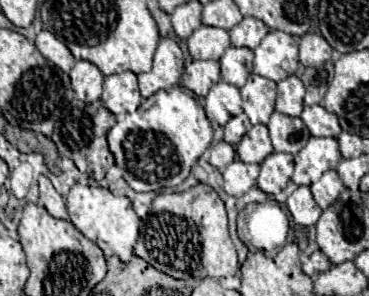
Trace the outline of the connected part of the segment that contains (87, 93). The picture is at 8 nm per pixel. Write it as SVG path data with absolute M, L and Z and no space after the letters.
M78 61L70 71L70 79L72 79L74 93L80 101L92 103L100 99L104 75L96 65L92 65L90 61Z

